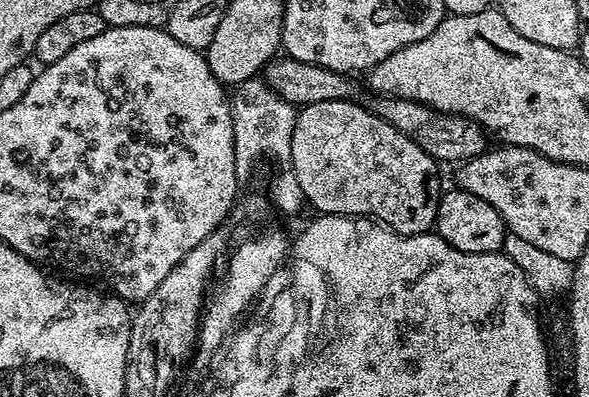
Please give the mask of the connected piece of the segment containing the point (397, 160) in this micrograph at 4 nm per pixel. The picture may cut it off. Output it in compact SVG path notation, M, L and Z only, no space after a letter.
M340 99L339 101L319 101L318 103L308 103L305 107L300 108L296 112L294 121L294 129L291 133L290 155L287 160L291 173L303 191L303 197L306 204L310 208L314 207L314 212L323 215L351 215L354 217L368 217L386 227L391 231L396 231L399 235L423 235L426 234L436 224L437 210L439 209L439 201L443 194L443 186L441 187L441 175L437 172L439 168L438 160L432 159L423 149L419 149L419 145L415 141L411 141L411 137L407 137L403 133L399 133L399 129L395 129L385 119L380 119L378 115L374 115L368 106L360 107L357 101L353 99Z

